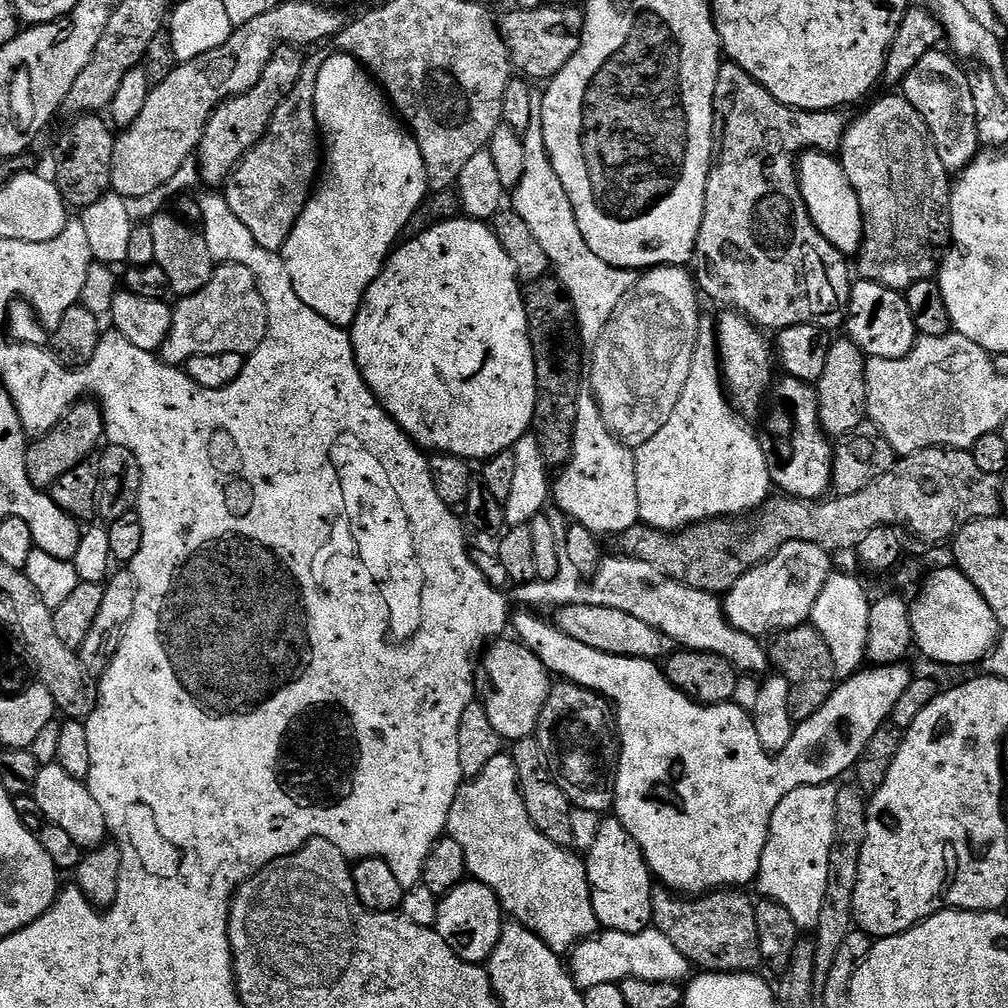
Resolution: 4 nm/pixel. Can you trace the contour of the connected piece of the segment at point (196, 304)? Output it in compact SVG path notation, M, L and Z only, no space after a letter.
M222 264L215 269L209 284L197 292L185 295L172 308L172 325L168 337L161 345L159 359L173 366L187 365L192 356L202 354L238 354L247 357L266 338L268 329L268 309L260 291L256 289L256 279L246 266Z

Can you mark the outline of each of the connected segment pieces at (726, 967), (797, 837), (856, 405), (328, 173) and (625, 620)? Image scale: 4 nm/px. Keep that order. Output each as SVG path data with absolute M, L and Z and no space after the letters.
M656 890L652 894L652 924L681 952L689 965L706 972L756 972L761 967L758 946L758 922L756 904L740 890L717 890L695 898L681 898L668 890Z
M835 783L806 786L798 790L790 790L772 815L768 827L768 841L760 855L760 896L765 900L772 900L790 913L794 918L797 929L815 929L818 913L822 911L822 898L826 898L826 886L830 874L830 850L836 841L836 793Z
M833 339L828 345L826 354L826 370L822 370L822 378L817 380L816 403L820 413L820 426L829 437L839 438L857 431L860 423L865 423L868 395L864 392L864 365L866 357L853 340Z
M347 54L335 55L326 57L324 65L314 72L312 90L312 108L323 132L322 148L326 153L322 175L290 238L286 238L282 255L290 274L290 291L310 310L348 330L366 290L384 269L385 260L405 235L414 210L418 210L430 189L418 142L394 115L385 93L359 60Z
M570 604L561 607L554 616L557 624L574 642L583 642L602 654L614 654L626 658L659 661L673 651L674 641L654 626L647 625L632 614L622 610L607 608L604 605Z

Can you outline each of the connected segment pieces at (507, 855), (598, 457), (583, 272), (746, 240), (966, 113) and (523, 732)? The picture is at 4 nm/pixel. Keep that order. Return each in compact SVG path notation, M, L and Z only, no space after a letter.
M501 754L490 758L484 768L475 773L476 776L465 779L460 785L448 814L447 835L458 842L465 858L467 875L474 880L481 880L500 899L501 909L508 912L513 921L526 926L550 950L557 954L571 953L572 949L598 932L594 906L592 905L592 884L588 879L588 866L583 859L575 856L575 851L565 845L550 842L530 822L530 814L526 814L524 799L520 793L520 784L516 781L516 767L511 755Z
M591 391L579 392L575 402L569 460L561 469L560 478L553 483L553 503L571 521L582 524L597 536L623 535L640 520L635 451L621 443L606 426L601 408Z
M534 90L530 96L530 126L522 134L526 150L526 170L522 173L522 182L518 182L511 193L510 204L522 218L522 222L530 226L530 231L534 238L538 238L542 250L546 250L551 271L554 276L556 272L560 279L559 287L571 303L581 338L589 346L595 346L604 335L608 319L636 285L638 276L635 271L615 268L602 262L602 258L598 258L598 254L594 254L594 250L586 246L586 238L582 238L582 230L578 230L578 222L574 218L574 206L570 206L570 198L566 198L566 190L562 187L558 174L554 174L554 166L546 150L546 138L542 134L542 100L543 95Z
M731 62L721 63L718 70L718 82L714 82L714 118L716 119L715 135L718 137L718 147L714 152L712 169L706 182L706 202L702 210L702 226L698 230L698 242L696 243L696 254L694 257L694 279L698 285L699 291L704 292L712 300L717 300L728 310L735 310L741 316L748 317L757 328L761 330L779 330L798 326L799 324L815 324L822 322L823 327L833 330L845 323L848 310L848 299L852 293L854 283L853 277L848 277L849 261L814 226L810 214L806 210L806 202L800 193L800 181L796 179L796 166L798 157L805 152L827 152L835 153L844 141L844 131L848 129L849 117L844 117L845 113L840 110L831 112L802 112L794 108L788 108L778 98L774 98L761 86L757 80L750 78L746 70L742 70L736 64Z
M933 50L918 58L918 66L906 74L902 95L918 110L944 169L950 174L959 174L976 159L982 145L978 126L974 126L974 98L970 95L968 72L960 69L961 65L947 51L940 51Z
M506 636L494 640L484 652L484 670L492 686L487 698L484 698L484 709L491 726L497 730L500 738L509 743L529 739L536 731L537 722L544 707L547 707L552 689L552 676L545 670L535 654L520 641Z

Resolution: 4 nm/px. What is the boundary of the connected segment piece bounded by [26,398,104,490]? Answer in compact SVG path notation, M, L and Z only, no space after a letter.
M85 398L73 404L52 429L43 436L35 437L27 445L26 474L30 478L30 482L35 488L51 489L53 482L62 478L62 474L74 470L74 466L85 463L91 457L88 455L92 451L95 453L101 447L103 436L104 413L100 411L99 403Z

